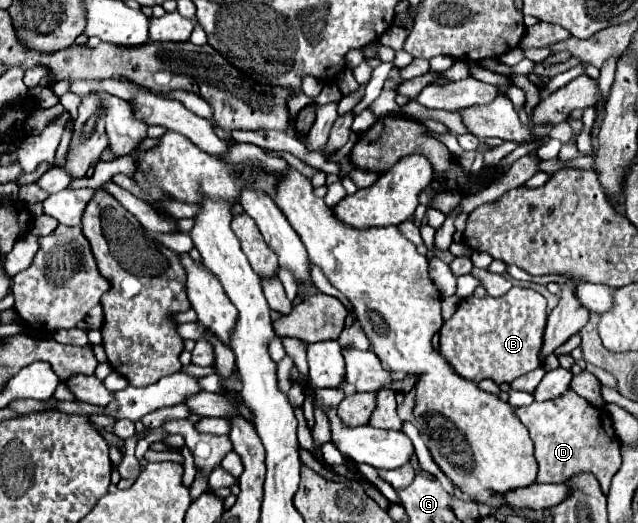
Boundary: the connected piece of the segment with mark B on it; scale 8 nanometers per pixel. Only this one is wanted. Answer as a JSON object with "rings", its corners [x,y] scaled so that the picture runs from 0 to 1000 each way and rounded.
{"rings":[[[804,549],[788,568],[732,568],[688,633],[688,671],[707,706],[741,732],[770,725],[779,736],[804,732],[810,721],[848,702],[845,671],[857,614],[857,576],[835,553]]]}

